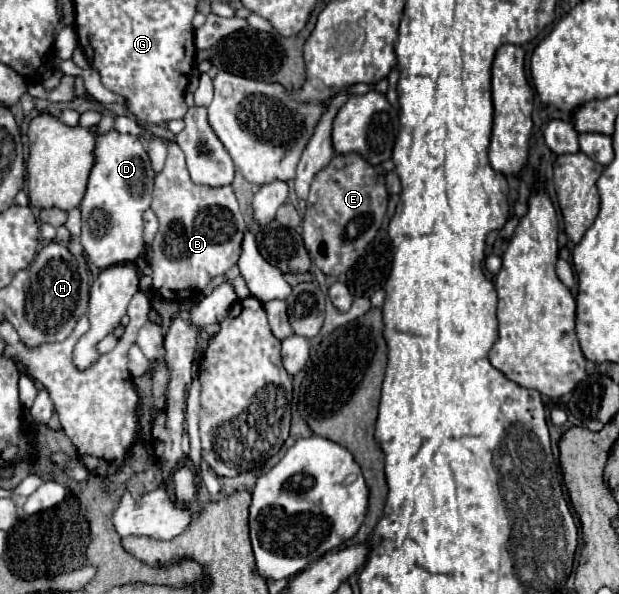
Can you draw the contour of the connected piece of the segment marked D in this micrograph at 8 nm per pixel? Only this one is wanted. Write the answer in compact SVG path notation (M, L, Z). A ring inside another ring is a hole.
M109 131L95 139L97 161L81 201L81 245L95 267L107 269L111 265L135 263L143 255L143 213L151 205L155 173L139 137Z

